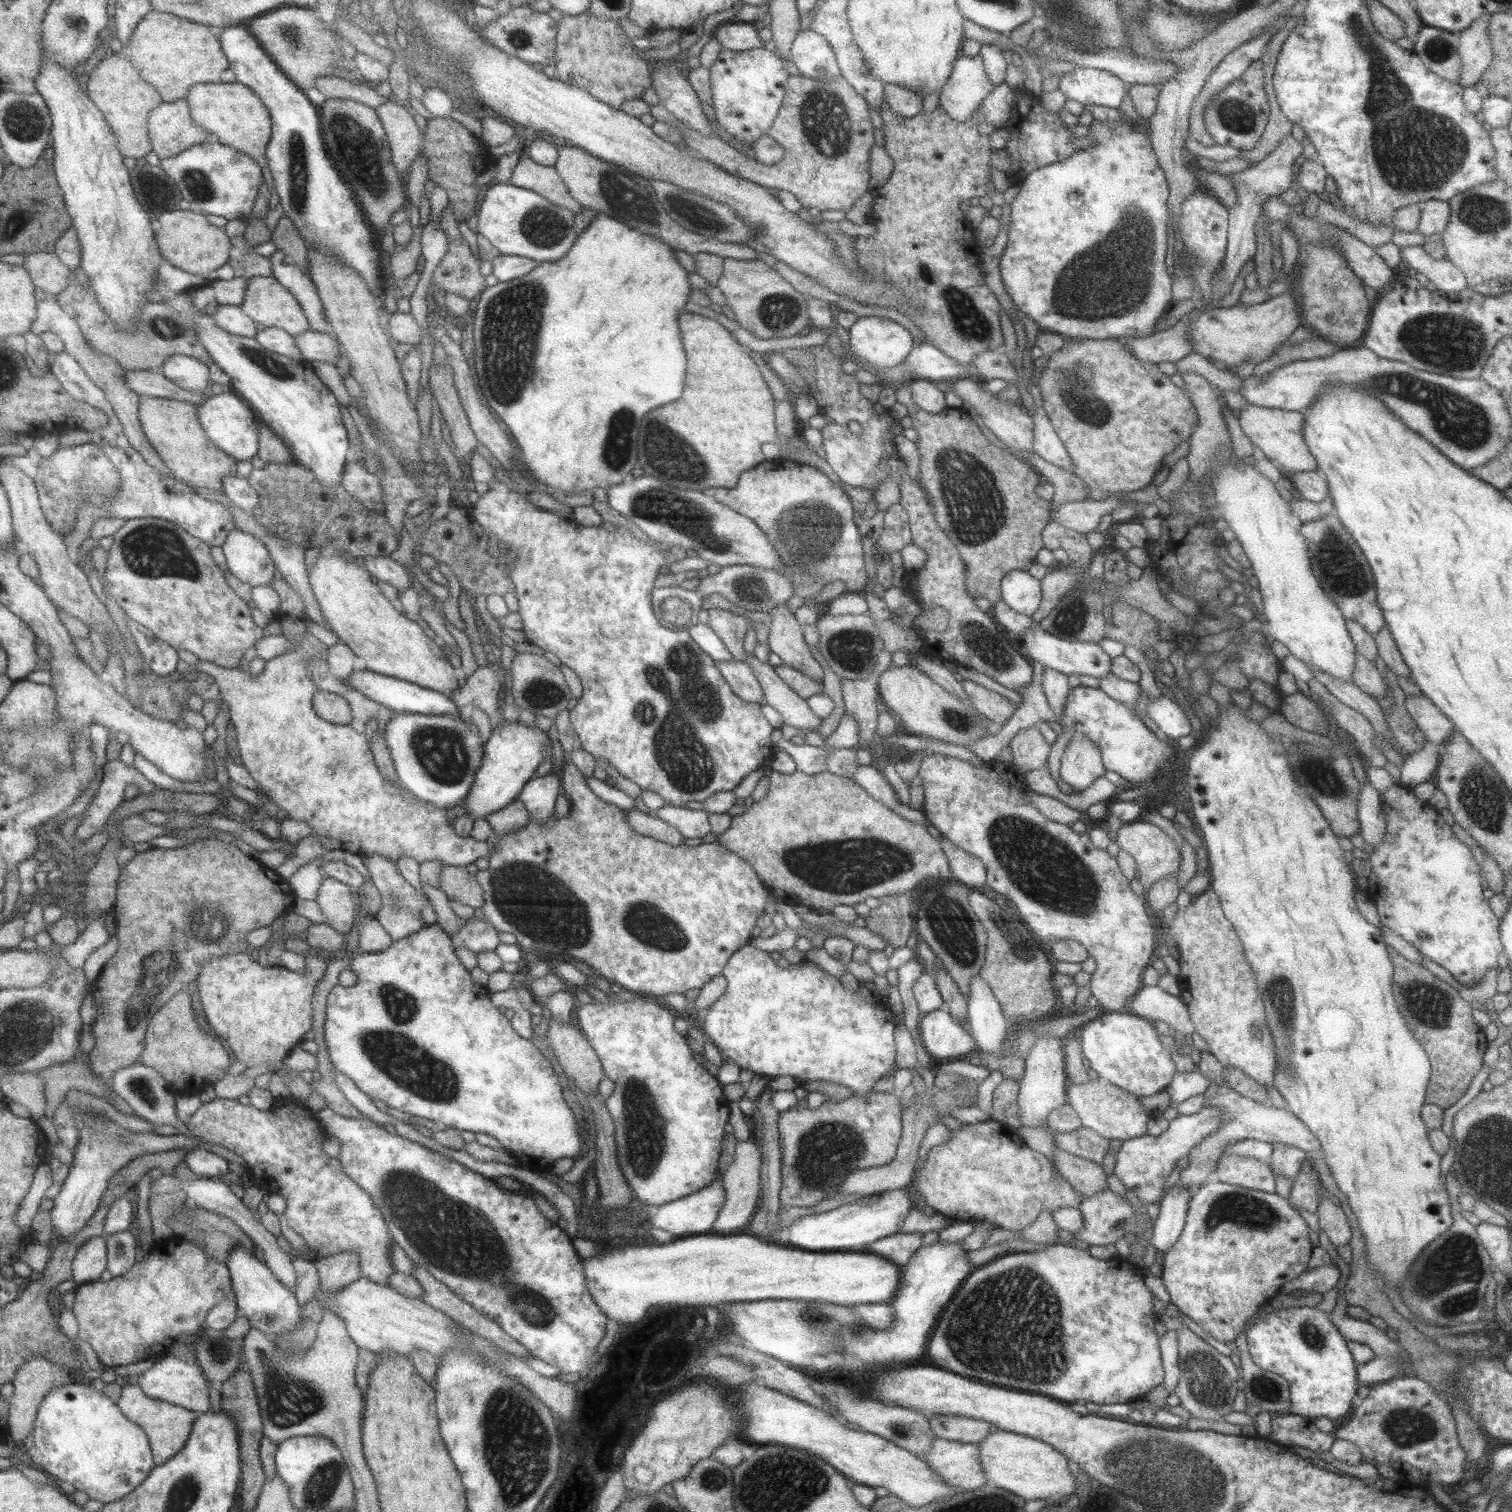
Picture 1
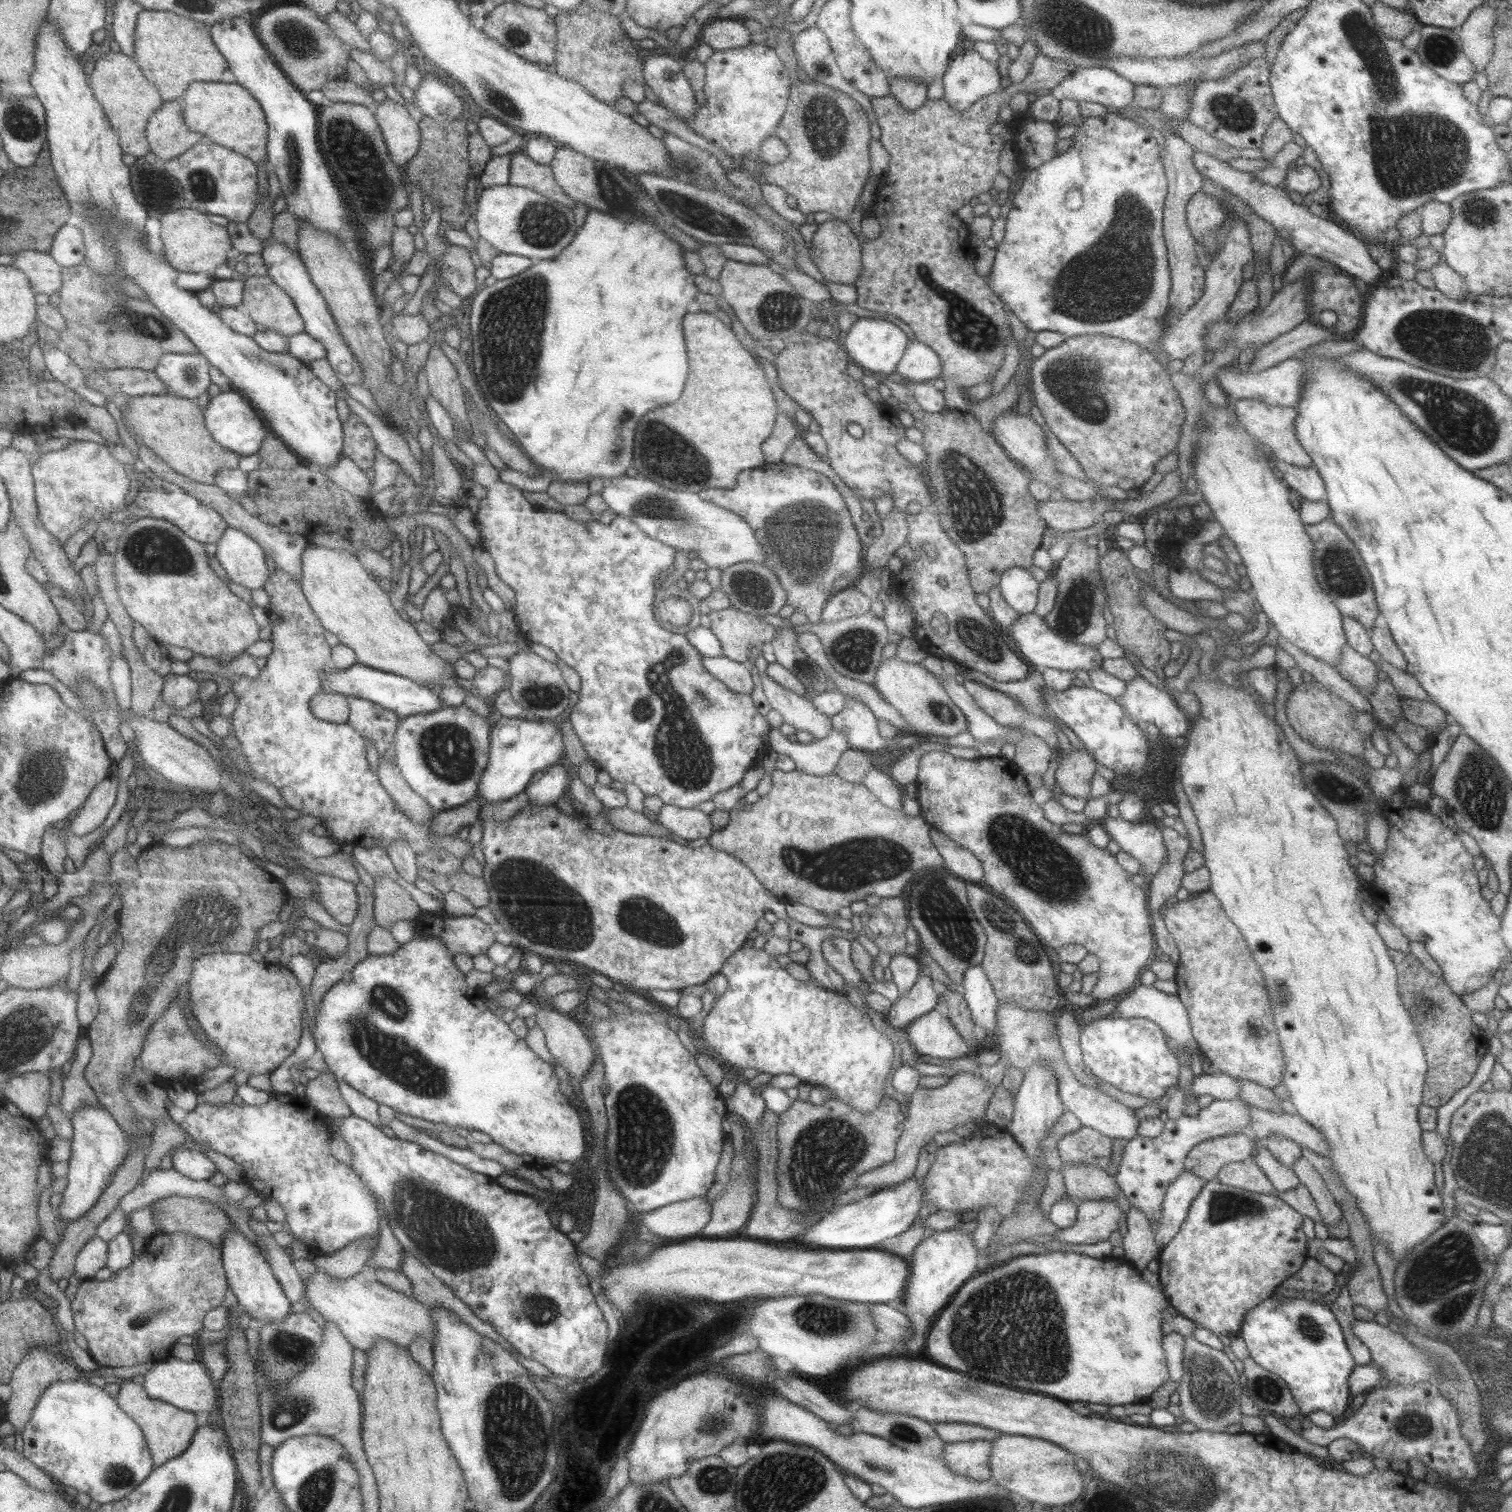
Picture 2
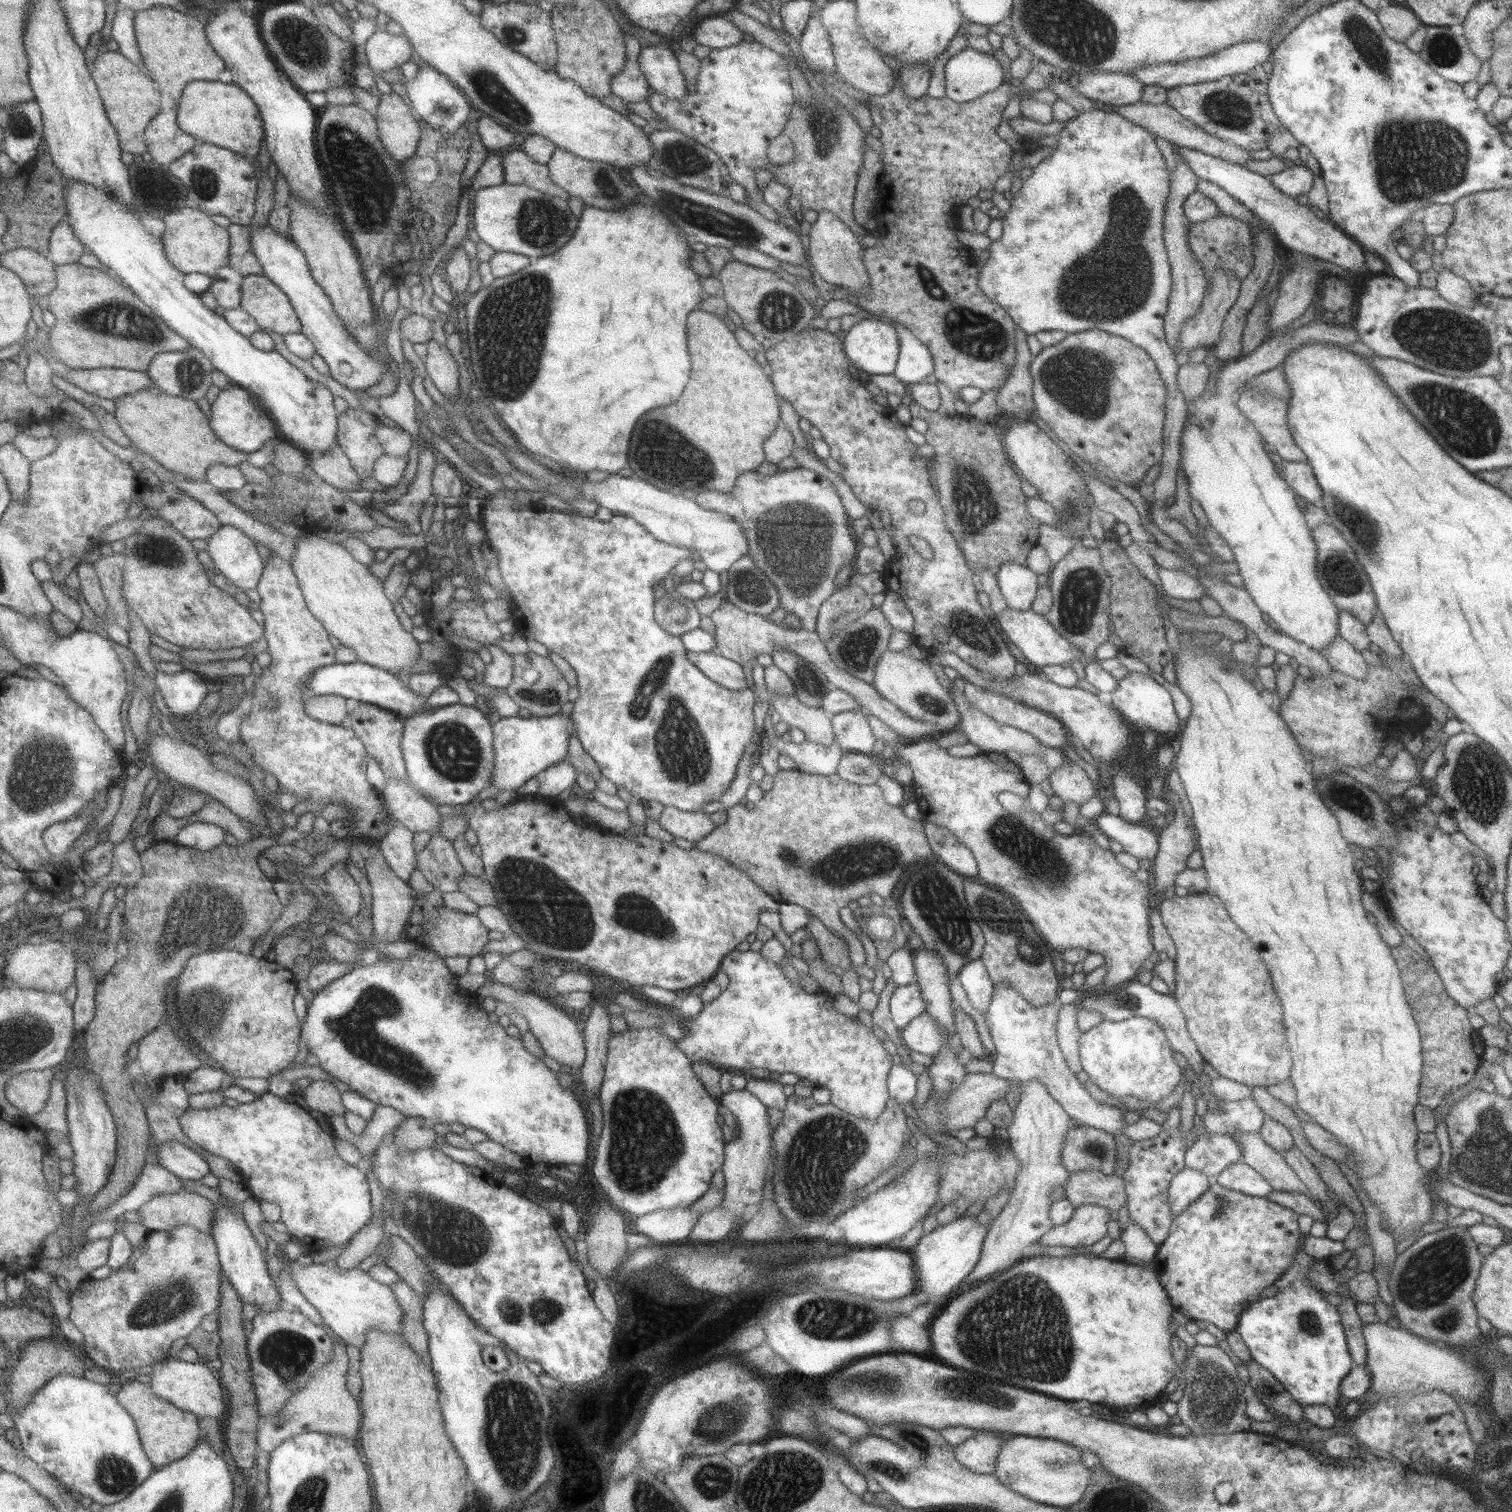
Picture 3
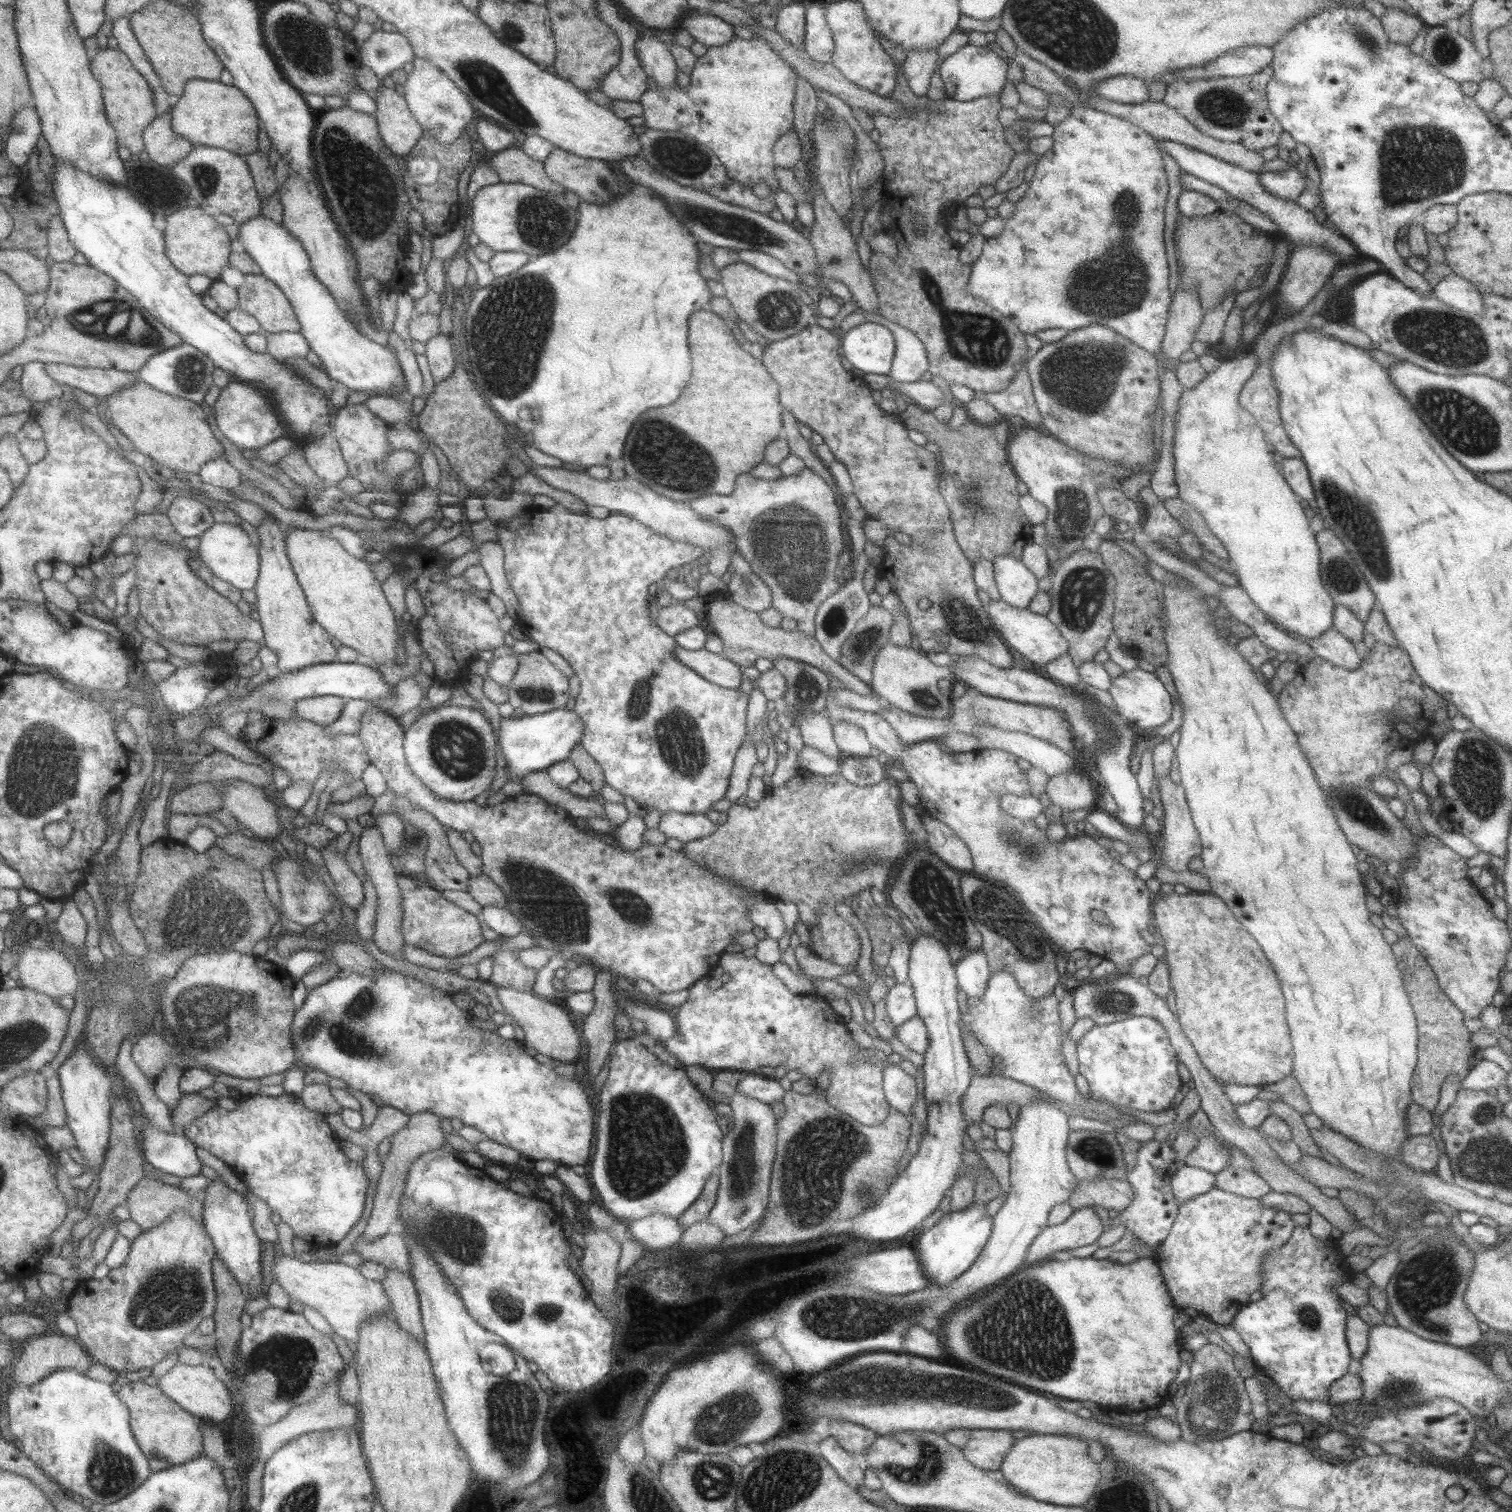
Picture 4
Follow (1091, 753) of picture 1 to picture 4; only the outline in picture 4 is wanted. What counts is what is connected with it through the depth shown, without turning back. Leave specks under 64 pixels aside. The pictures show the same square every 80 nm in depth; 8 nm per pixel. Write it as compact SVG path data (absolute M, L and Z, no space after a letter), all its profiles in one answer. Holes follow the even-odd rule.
M1073 770L1049 778L1044 791L1050 804L1059 806L1062 812L1087 808L1096 803L1087 775Z

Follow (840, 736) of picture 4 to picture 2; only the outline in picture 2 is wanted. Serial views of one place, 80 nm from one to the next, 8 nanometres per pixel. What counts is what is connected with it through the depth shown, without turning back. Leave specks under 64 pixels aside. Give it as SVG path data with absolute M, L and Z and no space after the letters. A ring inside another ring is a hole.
M845 696L844 707L830 716L832 730L846 736L847 746L853 750L876 751L887 745L877 732L877 719L872 712L858 700Z

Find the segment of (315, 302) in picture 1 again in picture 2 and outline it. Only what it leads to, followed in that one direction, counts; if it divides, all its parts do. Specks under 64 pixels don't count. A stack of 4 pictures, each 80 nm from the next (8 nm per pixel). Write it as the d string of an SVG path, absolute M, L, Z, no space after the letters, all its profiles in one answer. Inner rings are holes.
M273 238L265 239L262 242L260 257L266 266L266 275L283 289L283 292L293 301L299 316L304 324L304 333L314 338L323 345L326 352L326 359L337 380L346 387L349 385L361 385L363 374L357 364L358 360L352 355L351 349L344 343L339 329L336 327L333 315L328 311L327 303L317 287L312 283L306 266L303 264L299 253L286 247L286 244L275 241Z

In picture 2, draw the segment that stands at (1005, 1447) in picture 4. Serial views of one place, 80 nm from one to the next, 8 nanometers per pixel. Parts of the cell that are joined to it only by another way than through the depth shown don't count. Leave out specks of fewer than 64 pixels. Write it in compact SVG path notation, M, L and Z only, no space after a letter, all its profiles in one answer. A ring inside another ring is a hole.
M983 1439L945 1442L942 1461L949 1472L957 1476L965 1476L975 1482L989 1481L992 1474L988 1463L990 1448L992 1442Z

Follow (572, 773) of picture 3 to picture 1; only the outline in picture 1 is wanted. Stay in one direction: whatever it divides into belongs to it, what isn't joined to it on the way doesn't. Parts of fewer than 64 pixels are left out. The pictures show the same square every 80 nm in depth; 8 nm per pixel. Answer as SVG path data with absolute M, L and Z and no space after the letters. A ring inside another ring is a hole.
M549 771L541 777L533 776L529 779L518 794L519 800L524 804L528 814L538 823L544 823L553 812L555 798L562 793L562 780L560 771Z

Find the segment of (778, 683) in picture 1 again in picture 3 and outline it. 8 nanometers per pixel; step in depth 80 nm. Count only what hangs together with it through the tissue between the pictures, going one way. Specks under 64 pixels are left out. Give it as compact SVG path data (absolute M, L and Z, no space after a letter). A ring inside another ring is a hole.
M770 694L769 702L780 716L780 721L795 726L803 732L810 744L829 746L834 742L830 716L821 707L813 708L801 704L793 694Z

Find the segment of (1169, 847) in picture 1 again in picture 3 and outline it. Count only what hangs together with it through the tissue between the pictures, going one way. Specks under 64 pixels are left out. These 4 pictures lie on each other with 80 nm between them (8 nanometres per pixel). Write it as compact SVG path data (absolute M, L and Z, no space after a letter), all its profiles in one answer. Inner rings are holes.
M1102 812L1092 820L1096 827L1111 841L1116 841L1123 847L1123 852L1137 860L1147 860L1153 865L1153 860L1159 852L1157 828L1150 824L1131 824L1117 815Z

